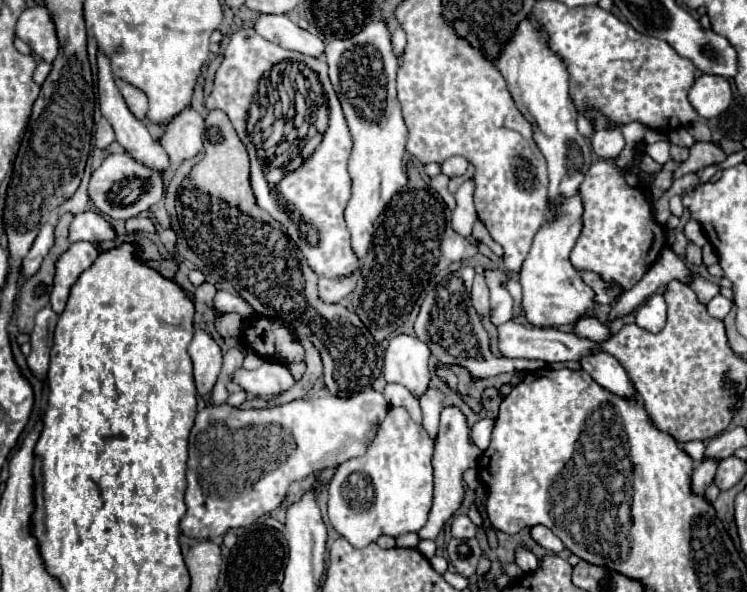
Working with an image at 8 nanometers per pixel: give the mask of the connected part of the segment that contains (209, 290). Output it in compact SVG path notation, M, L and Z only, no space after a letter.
M205 281L201 287L197 287L197 289L195 289L195 293L189 293L189 291L185 291L185 293L187 293L187 297L189 297L189 299L197 299L197 301L201 301L201 303L213 305L213 297L215 297L217 289L215 289L215 285L213 285L213 283Z

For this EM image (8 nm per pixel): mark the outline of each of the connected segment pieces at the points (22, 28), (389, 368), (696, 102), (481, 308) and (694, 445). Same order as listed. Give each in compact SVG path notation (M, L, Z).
M39 5L25 9L21 17L17 19L15 35L25 41L33 53L37 53L43 61L53 63L57 51L59 51L59 41L55 35L55 27L51 21L49 11Z
M395 335L385 351L383 375L387 383L407 387L417 399L429 389L431 367L429 347L411 335Z
M701 75L689 91L689 103L701 119L721 115L731 103L731 85L715 75Z
M475 275L471 301L473 301L473 307L477 309L477 313L481 317L489 317L489 313L491 313L489 311L489 289L487 289L487 283L485 283L483 275Z
M689 441L689 443L685 443L683 445L683 451L695 461L695 463L699 463L701 459L703 459L703 453L705 453L705 445L701 443L701 441Z

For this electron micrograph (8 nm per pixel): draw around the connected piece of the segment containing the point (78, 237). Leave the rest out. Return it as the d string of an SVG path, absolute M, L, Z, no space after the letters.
M85 211L75 215L71 227L69 227L69 243L77 241L89 241L89 243L101 243L101 241L115 241L115 229L113 225L97 211Z

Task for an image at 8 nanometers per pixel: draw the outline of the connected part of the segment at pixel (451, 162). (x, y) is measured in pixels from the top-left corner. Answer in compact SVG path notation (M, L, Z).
M453 157L453 159L447 159L441 167L443 167L443 173L447 177L455 177L455 175L463 175L467 171L467 159L463 157Z

